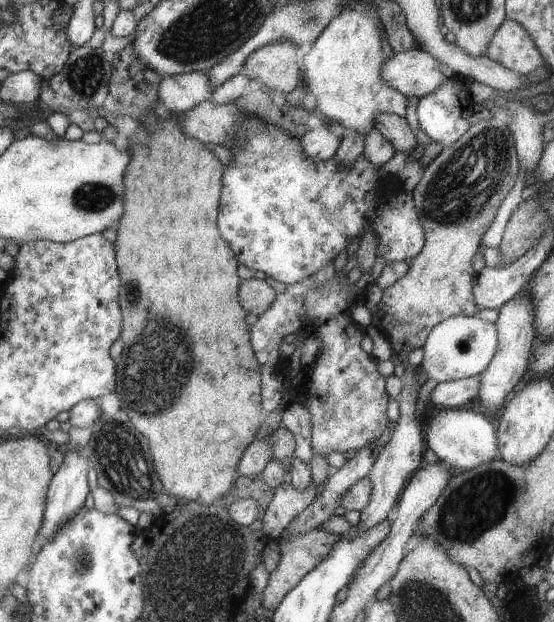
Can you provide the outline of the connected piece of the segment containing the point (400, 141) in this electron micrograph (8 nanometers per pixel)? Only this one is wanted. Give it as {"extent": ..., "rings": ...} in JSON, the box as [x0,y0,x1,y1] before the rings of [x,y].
{"extent":[373,114,415,154],"rings":[[[395,114],[379,115],[373,123],[373,127],[380,133],[387,141],[391,142],[396,151],[406,154],[411,153],[415,146],[415,134],[409,129],[409,125],[404,117]]]}

